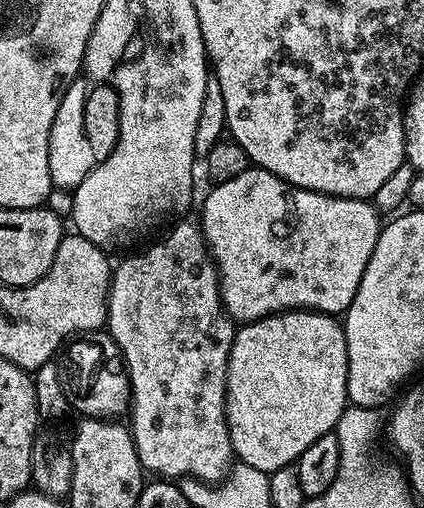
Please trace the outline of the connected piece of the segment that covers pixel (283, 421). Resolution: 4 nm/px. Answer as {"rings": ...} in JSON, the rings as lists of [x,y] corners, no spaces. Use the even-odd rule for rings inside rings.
{"rings":[[[287,311],[284,313],[274,313],[270,317],[265,317],[259,321],[251,321],[243,324],[235,332],[234,342],[228,355],[228,367],[226,368],[226,426],[230,436],[230,447],[233,456],[241,464],[248,467],[256,467],[256,471],[264,471],[272,474],[280,467],[294,465],[320,435],[328,435],[338,428],[340,415],[348,408],[348,398],[346,395],[346,384],[348,383],[348,347],[346,346],[346,330],[341,324],[338,325],[333,316],[329,313],[316,313],[313,311]]]}

